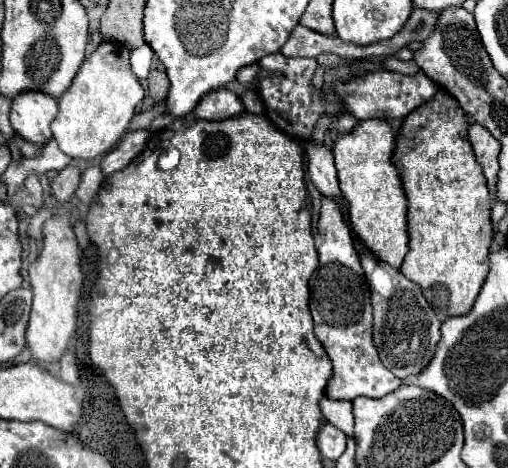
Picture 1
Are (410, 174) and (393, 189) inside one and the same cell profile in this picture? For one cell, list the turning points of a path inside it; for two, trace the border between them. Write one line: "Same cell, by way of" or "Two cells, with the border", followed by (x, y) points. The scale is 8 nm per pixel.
Two cells, with the border (397, 132), (396, 148), (393, 152), (392, 161), (401, 175), (403, 190), (408, 200), (407, 218), (410, 234), (409, 253), (405, 256), (400, 269)

